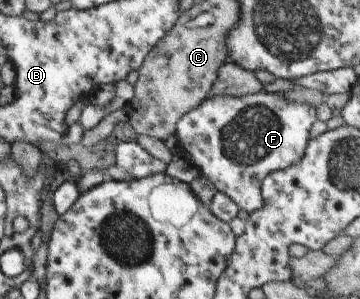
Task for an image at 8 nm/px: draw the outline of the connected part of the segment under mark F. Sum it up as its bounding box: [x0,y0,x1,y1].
[175,91,315,213]

